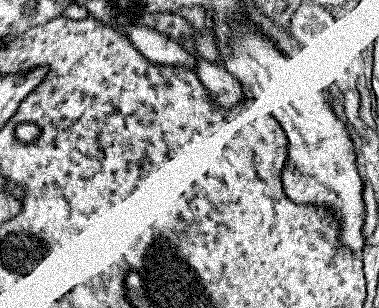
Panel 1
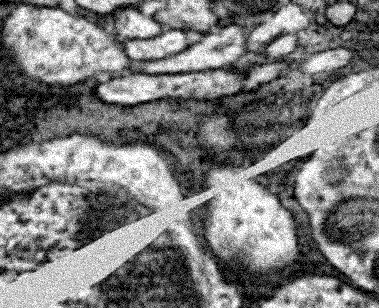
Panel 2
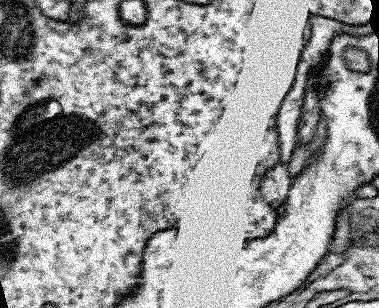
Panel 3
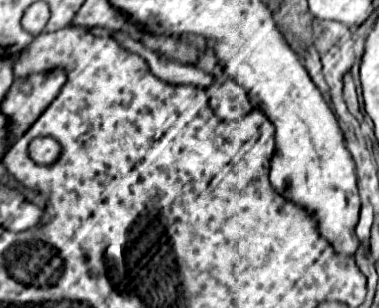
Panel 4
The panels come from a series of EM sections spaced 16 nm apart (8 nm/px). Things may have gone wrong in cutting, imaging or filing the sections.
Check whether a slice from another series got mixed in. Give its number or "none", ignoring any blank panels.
2

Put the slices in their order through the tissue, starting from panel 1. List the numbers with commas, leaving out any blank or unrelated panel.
1, 3, 4

